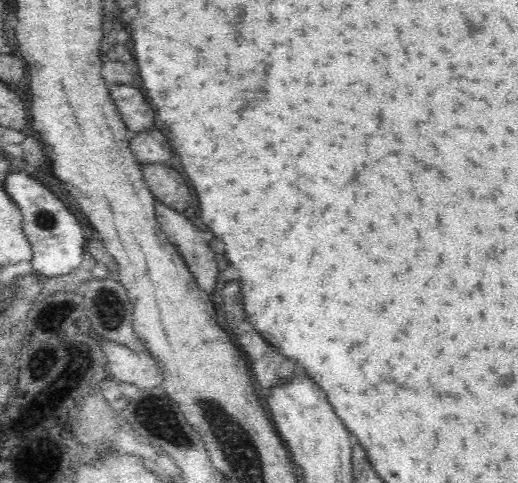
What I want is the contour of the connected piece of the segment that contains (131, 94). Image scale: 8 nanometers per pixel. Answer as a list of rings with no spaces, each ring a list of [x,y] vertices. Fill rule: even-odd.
[[[113,85],[110,99],[115,102],[121,119],[133,135],[153,128],[155,115],[151,113],[150,103],[145,101],[145,93],[136,85]]]

